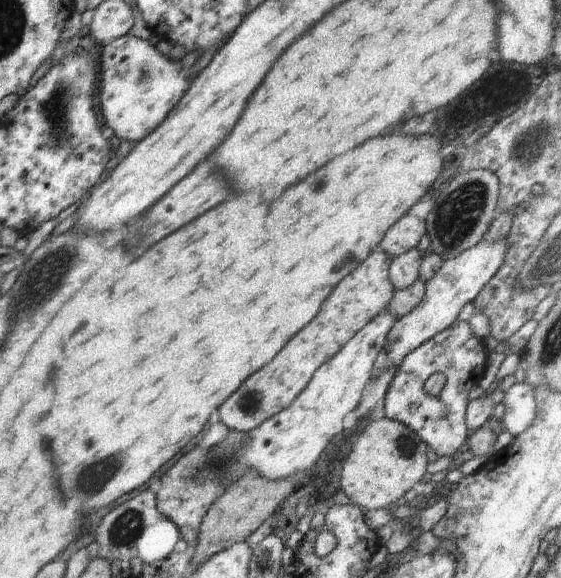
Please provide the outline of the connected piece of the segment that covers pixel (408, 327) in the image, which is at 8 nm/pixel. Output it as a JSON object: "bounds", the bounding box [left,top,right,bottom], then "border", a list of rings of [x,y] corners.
{"bounds":[369,238,507,384],"border":[[[506,238],[492,245],[481,241],[473,248],[462,252],[455,259],[443,261],[437,274],[426,282],[423,300],[409,314],[398,318],[391,327],[386,338],[386,345],[383,346],[375,361],[369,384],[389,367],[398,369],[402,360],[412,350],[455,323],[461,309],[466,304],[472,303],[483,286],[495,276],[503,264],[507,249]]]}

